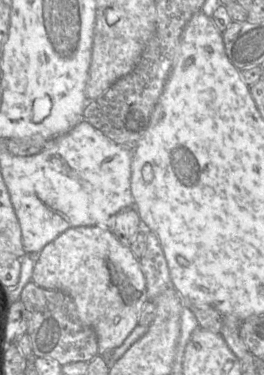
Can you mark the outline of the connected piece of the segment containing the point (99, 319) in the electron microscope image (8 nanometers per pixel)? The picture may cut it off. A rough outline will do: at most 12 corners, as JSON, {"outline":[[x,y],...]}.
{"outline":[[70,228],[31,281],[73,299],[99,355],[148,301],[139,259],[112,230]]}

